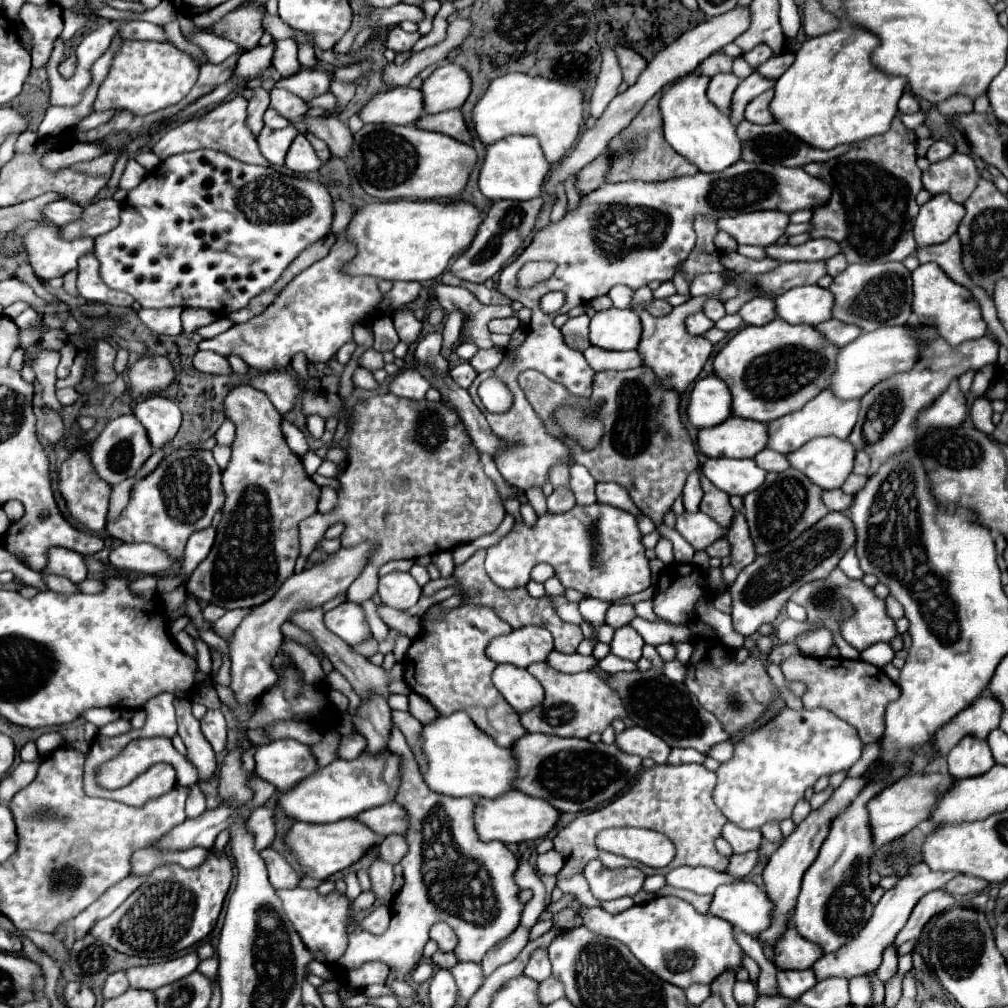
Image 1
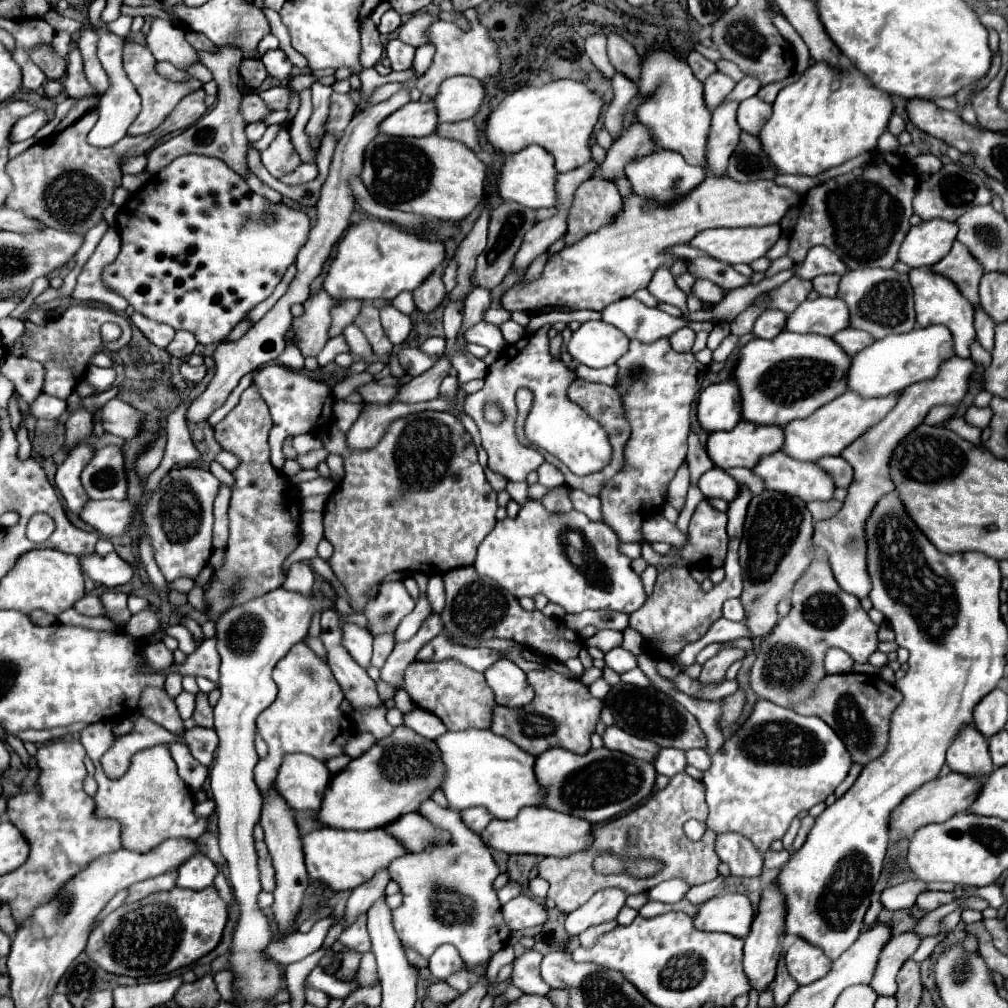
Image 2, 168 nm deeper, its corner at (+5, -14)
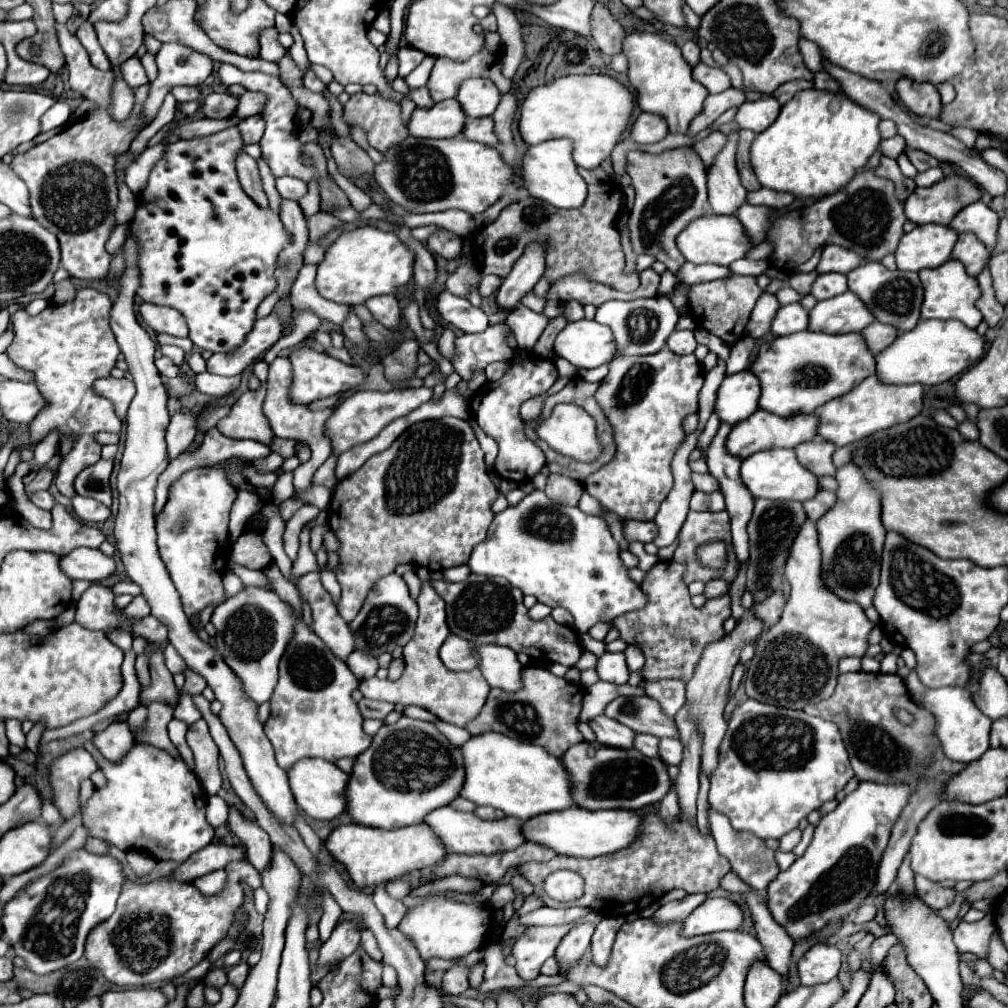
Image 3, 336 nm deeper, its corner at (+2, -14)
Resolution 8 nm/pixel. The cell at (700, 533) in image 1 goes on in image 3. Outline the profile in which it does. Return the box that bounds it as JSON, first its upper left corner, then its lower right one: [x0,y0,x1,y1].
[624,520,656,544]

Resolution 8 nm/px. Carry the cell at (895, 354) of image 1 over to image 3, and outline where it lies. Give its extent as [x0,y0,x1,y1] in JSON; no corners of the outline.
[876,320,984,386]

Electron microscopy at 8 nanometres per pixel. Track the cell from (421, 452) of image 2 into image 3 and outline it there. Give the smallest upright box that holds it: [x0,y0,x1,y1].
[326,420,498,622]

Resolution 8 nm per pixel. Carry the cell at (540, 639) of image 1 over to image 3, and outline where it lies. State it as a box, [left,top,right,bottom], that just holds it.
[440,634,476,672]

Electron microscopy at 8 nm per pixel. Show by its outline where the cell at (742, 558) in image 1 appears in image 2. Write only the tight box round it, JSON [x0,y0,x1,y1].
[629,484,753,658]

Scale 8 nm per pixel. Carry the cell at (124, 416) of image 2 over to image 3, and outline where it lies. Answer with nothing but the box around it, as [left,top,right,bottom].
[6,288,122,498]

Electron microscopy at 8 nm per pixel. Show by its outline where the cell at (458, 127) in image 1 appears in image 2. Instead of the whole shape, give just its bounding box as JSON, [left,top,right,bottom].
[437,120,481,152]

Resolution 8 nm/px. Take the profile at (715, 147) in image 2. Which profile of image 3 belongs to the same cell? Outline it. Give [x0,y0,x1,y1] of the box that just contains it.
[708,130,746,216]

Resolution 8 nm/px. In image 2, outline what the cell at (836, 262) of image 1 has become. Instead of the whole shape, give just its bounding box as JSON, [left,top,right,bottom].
[813,274,841,296]

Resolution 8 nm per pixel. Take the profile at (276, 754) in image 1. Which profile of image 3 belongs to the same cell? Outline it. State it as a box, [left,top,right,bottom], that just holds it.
[288,758,350,820]

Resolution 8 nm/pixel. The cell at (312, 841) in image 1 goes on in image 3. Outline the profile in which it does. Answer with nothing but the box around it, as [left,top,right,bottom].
[324,824,446,888]

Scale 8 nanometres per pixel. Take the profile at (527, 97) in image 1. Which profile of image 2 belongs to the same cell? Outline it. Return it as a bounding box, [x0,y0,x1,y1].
[487,80,603,172]

